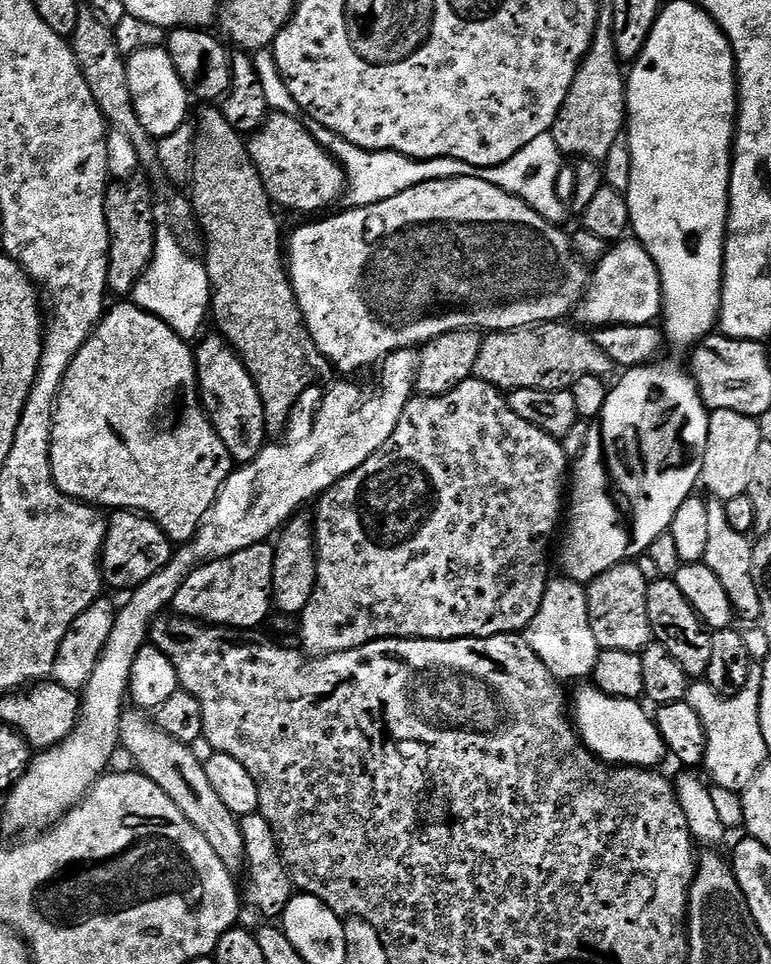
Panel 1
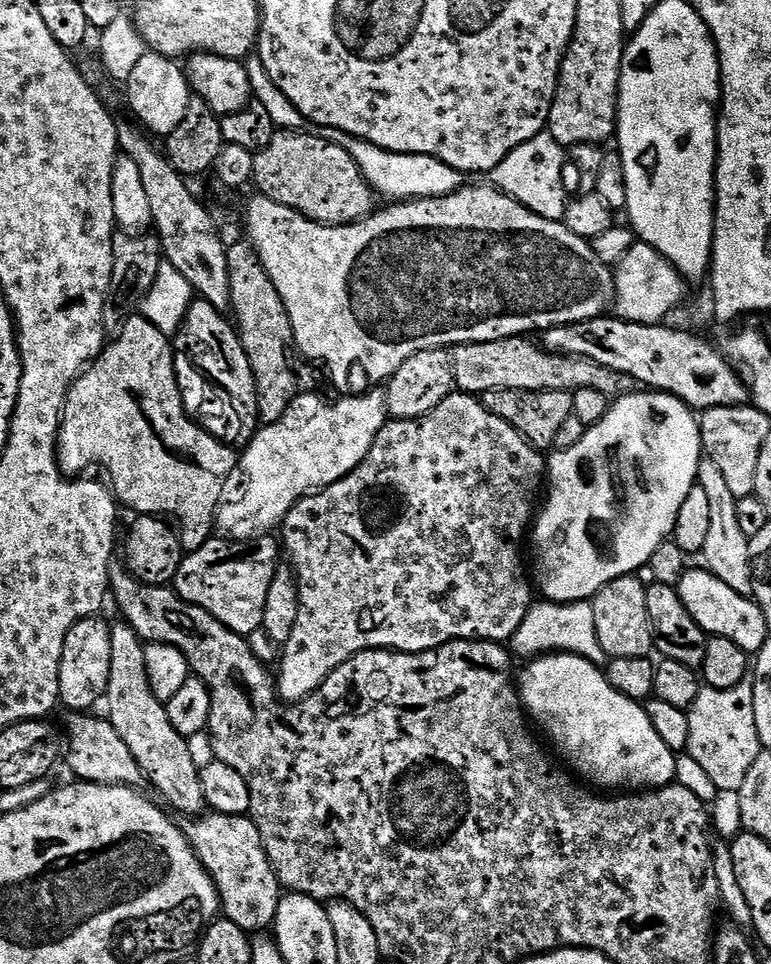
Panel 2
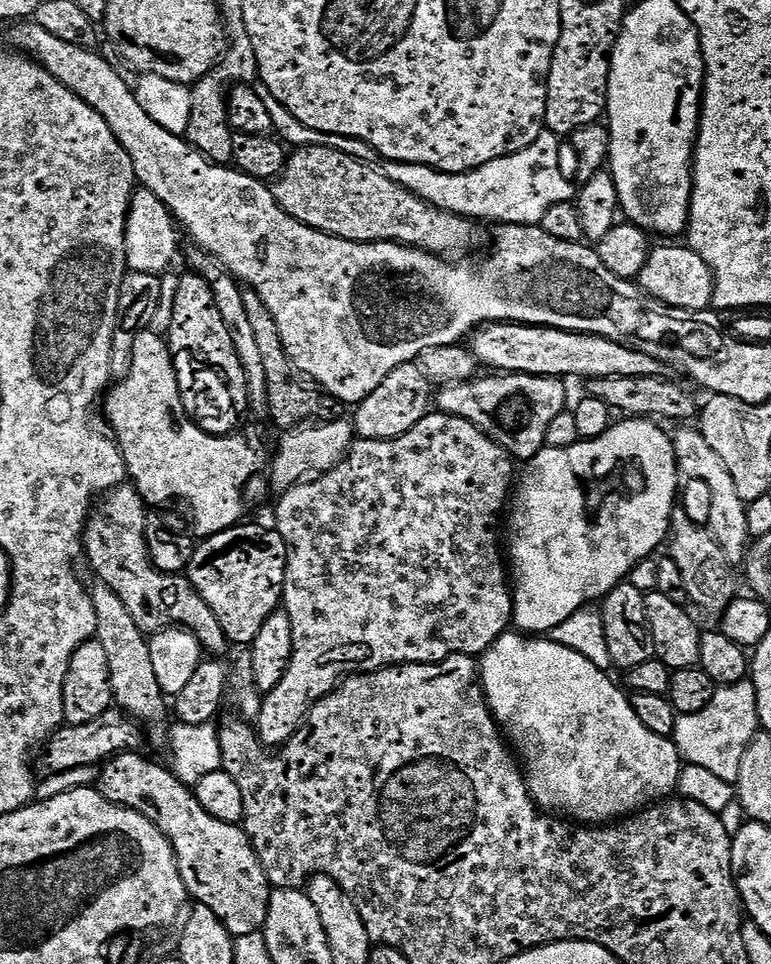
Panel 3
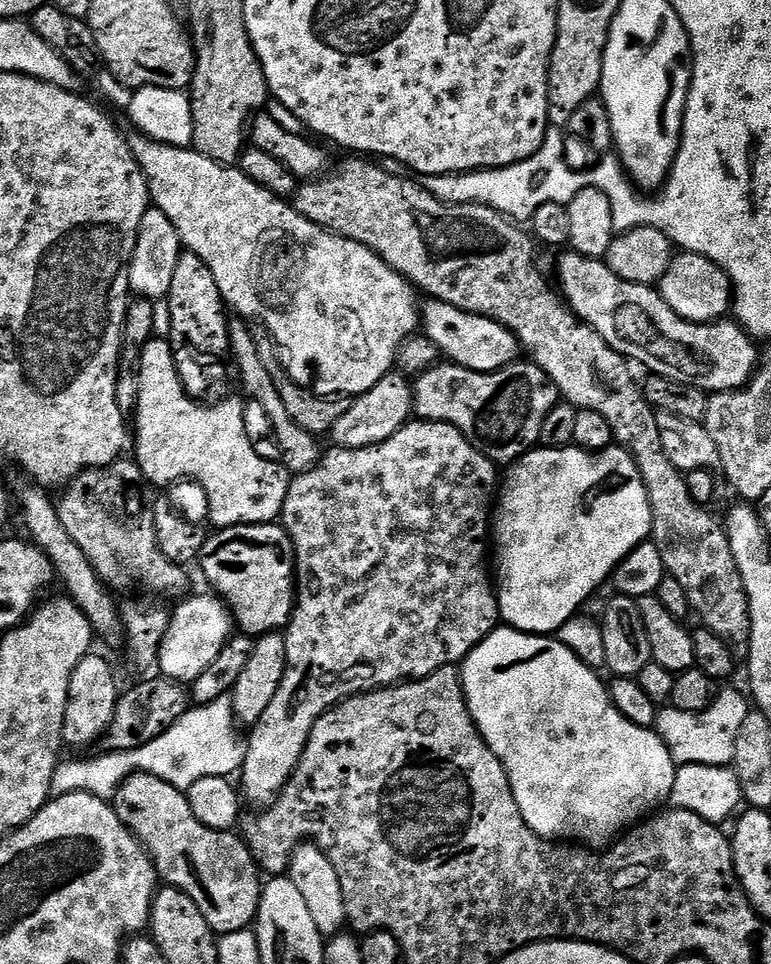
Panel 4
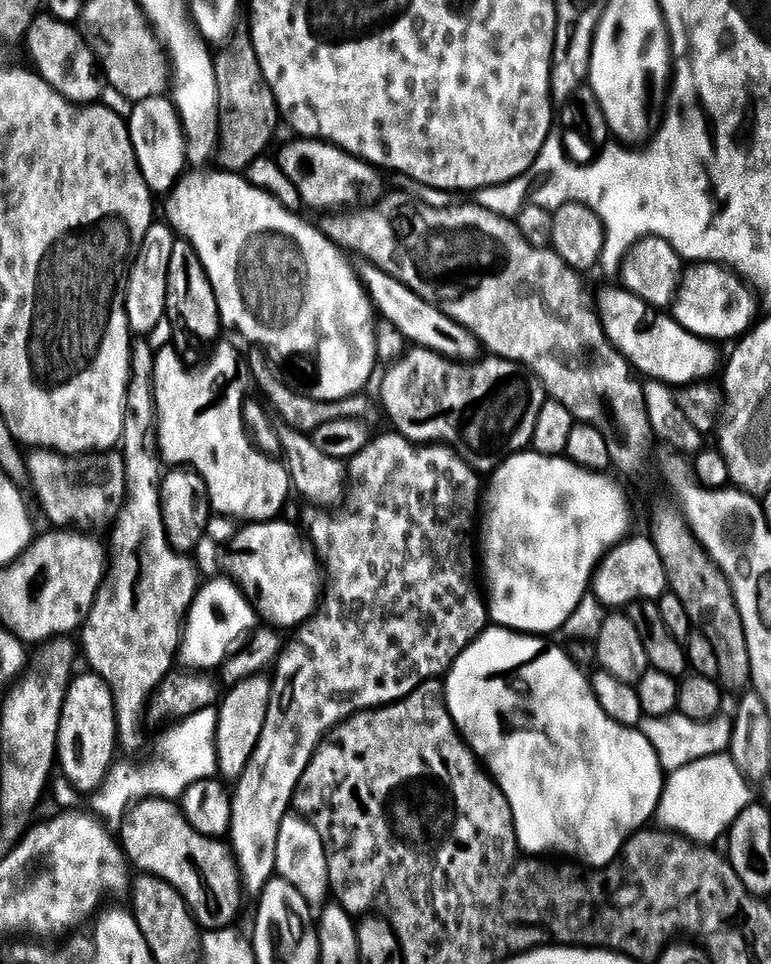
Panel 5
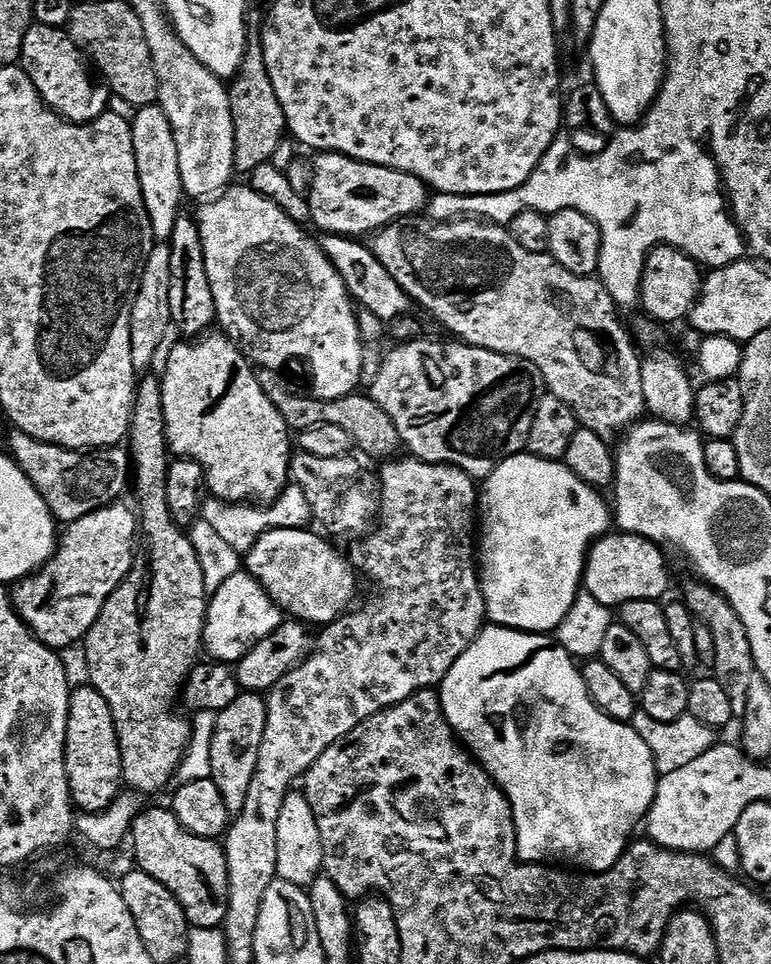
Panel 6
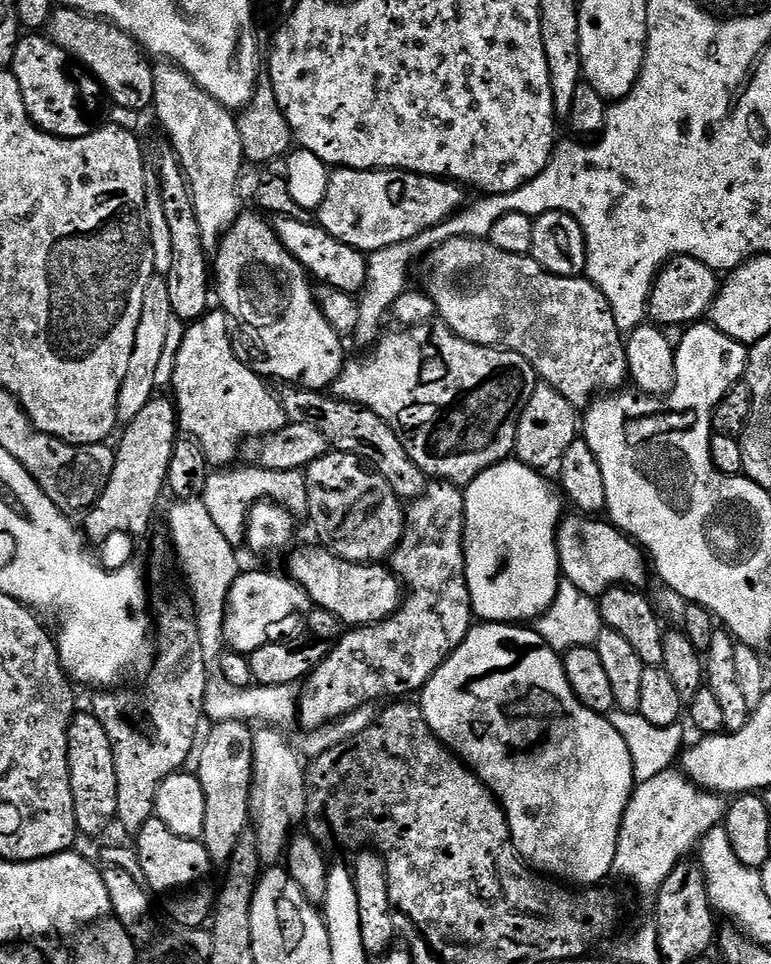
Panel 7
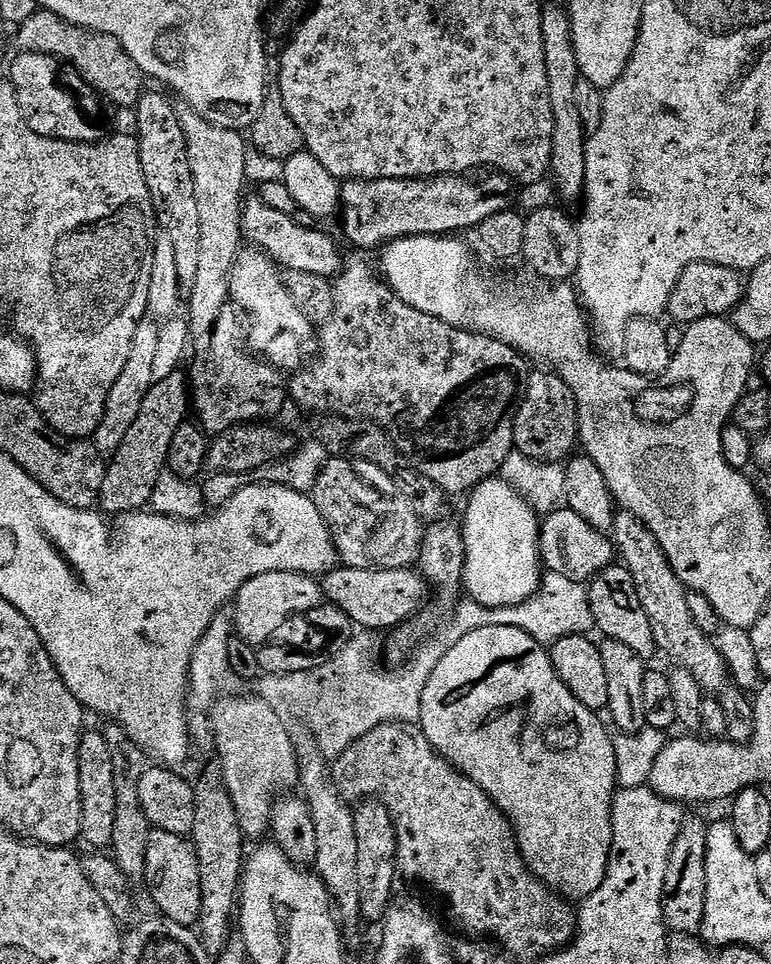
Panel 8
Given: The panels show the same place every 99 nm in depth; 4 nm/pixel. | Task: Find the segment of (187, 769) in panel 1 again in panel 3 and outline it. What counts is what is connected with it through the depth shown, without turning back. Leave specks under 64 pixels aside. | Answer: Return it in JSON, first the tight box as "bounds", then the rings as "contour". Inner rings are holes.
{"bounds":[90,582,168,725],"contour":[[[96,582],[90,591],[94,602],[94,614],[98,614],[95,639],[102,642],[106,650],[106,662],[110,662],[110,686],[115,707],[123,708],[133,720],[141,725],[160,724],[168,708],[164,691],[158,686],[154,666],[150,659],[149,637],[130,618],[130,610],[122,603],[122,598],[110,590],[110,586]]]}

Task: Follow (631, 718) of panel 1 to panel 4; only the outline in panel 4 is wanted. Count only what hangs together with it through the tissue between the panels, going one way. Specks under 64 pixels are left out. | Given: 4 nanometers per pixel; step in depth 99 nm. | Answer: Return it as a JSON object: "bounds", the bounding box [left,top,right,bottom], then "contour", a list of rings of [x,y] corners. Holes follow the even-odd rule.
{"bounds":[462,626,677,850],"contour":[[[507,626],[497,627],[491,632],[478,647],[473,650],[465,660],[462,661],[462,683],[464,686],[464,697],[466,706],[474,718],[476,728],[482,734],[486,746],[494,750],[498,762],[502,764],[510,790],[514,794],[514,802],[518,802],[518,810],[534,830],[534,834],[543,836],[545,840],[553,842],[579,842],[592,850],[604,850],[609,847],[625,830],[631,829],[637,822],[645,819],[646,813],[655,813],[661,806],[669,803],[674,790],[674,778],[676,777],[677,765],[672,761],[670,750],[662,742],[662,738],[652,728],[634,726],[622,713],[616,709],[612,701],[612,694],[607,683],[599,680],[597,673],[589,668],[576,653],[564,645],[558,638],[548,634],[533,634],[530,632],[519,632],[516,628]]]}

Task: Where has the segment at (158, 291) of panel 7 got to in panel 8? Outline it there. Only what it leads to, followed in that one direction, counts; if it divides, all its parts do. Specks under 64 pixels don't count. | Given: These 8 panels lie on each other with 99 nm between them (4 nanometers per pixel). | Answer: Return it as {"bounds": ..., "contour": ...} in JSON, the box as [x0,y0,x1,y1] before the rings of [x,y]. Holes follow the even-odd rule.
{"bounds":[94,322,160,458],"contour":[[[145,322],[138,326],[138,334],[134,334],[134,346],[130,346],[130,358],[126,358],[126,366],[122,374],[118,374],[118,382],[110,390],[106,398],[104,413],[100,425],[94,433],[94,443],[101,456],[110,458],[122,446],[130,426],[134,426],[134,418],[138,418],[138,410],[142,410],[142,398],[152,389],[154,376],[154,358],[157,357],[157,347],[160,329],[155,323]]]}

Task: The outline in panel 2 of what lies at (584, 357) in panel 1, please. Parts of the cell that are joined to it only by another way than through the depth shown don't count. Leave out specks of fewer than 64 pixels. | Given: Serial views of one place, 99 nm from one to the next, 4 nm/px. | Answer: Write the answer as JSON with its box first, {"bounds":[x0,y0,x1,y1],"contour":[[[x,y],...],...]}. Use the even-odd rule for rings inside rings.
{"bounds":[450,335,637,398],"contour":[[[518,335],[494,342],[455,345],[450,352],[455,387],[469,394],[483,394],[498,390],[573,393],[589,388],[598,390],[610,398],[626,396],[637,387],[634,378],[610,370],[606,366],[598,366],[598,362],[590,362],[581,356],[549,352],[537,341],[536,344],[532,338]]]}

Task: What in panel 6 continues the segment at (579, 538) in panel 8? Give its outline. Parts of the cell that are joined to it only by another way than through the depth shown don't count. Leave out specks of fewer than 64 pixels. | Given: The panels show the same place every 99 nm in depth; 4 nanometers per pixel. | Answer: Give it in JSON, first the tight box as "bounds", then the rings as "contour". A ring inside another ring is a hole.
{"bounds":[582,532,670,608],"contour":[[[614,532],[601,537],[589,549],[585,560],[582,577],[585,591],[609,608],[619,608],[630,601],[661,601],[670,582],[668,566],[661,552],[651,540],[638,535]]]}

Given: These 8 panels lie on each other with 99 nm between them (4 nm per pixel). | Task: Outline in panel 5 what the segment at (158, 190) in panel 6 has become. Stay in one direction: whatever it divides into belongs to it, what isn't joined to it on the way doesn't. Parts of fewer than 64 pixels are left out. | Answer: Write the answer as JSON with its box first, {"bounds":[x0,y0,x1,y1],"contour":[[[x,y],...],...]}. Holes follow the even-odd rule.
{"bounds":[127,95,188,186],"contour":[[[162,95],[139,101],[133,108],[136,109],[133,110],[132,116],[127,117],[128,133],[136,156],[144,167],[146,182],[149,186],[175,185],[185,171],[188,154],[188,143],[184,140],[184,127],[180,124],[180,115],[176,112],[176,105],[167,95]]]}

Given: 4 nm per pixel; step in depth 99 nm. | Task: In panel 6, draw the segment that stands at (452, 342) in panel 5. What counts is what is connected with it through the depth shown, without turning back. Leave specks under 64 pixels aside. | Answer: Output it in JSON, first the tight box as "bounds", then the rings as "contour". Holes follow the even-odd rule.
{"bounds":[318,234,410,322],"contour":[[[324,234],[321,237],[318,240],[320,249],[328,255],[328,261],[342,278],[349,296],[360,308],[370,310],[370,314],[374,314],[385,322],[391,322],[407,314],[408,307],[410,307],[407,294],[402,290],[402,286],[398,286],[398,282],[394,282],[386,266],[378,262],[378,258],[372,253],[367,243],[351,236]]]}

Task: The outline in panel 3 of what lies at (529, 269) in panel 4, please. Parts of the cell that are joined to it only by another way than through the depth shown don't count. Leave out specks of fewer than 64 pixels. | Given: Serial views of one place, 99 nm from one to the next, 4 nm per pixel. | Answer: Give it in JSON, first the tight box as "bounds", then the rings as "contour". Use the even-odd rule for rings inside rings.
{"bounds":[270,144,737,614],"contour":[[[310,144],[307,146],[300,146],[289,155],[286,166],[282,170],[282,174],[277,176],[275,180],[271,181],[270,187],[274,198],[278,202],[278,206],[282,206],[282,210],[286,210],[286,214],[290,214],[290,218],[294,218],[298,222],[302,222],[306,226],[310,226],[319,232],[325,232],[331,236],[337,236],[343,240],[352,240],[355,244],[377,244],[383,240],[394,240],[397,244],[406,244],[412,248],[423,248],[425,252],[439,254],[439,252],[460,252],[468,250],[478,245],[482,238],[480,236],[481,225],[477,221],[469,220],[462,216],[456,216],[452,212],[443,212],[441,208],[434,208],[427,204],[421,196],[415,196],[410,190],[399,188],[397,184],[390,178],[386,178],[386,174],[380,172],[379,167],[373,166],[371,163],[363,160],[355,160],[350,154],[342,154],[333,148],[327,148],[325,144]],[[678,506],[672,512],[672,527],[666,548],[669,548],[670,557],[682,574],[687,599],[696,603],[702,611],[723,614],[737,599],[736,576],[732,573],[735,572],[734,565],[726,558],[722,546],[705,525],[695,524],[686,518],[683,507]]]}

